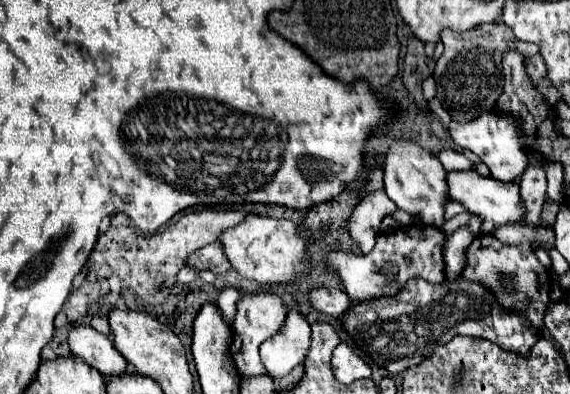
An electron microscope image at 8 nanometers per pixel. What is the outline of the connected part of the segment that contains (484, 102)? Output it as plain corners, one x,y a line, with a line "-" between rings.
505,23
479,25
479,29
469,29
467,33
451,33
447,29
441,33
441,41
445,45
445,51
437,61
433,79
437,83
437,99
457,123
477,119
483,111
491,109
503,93
501,55
505,49
515,49
523,55
539,53
539,47
535,43
519,41

